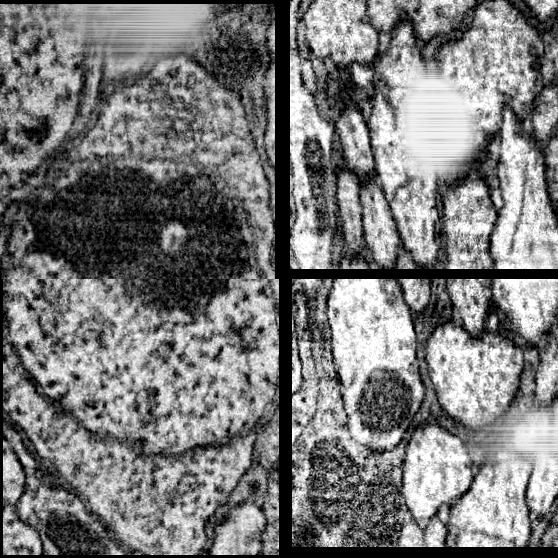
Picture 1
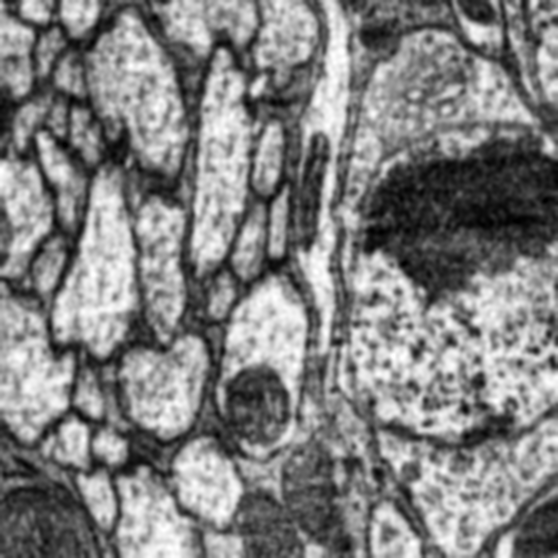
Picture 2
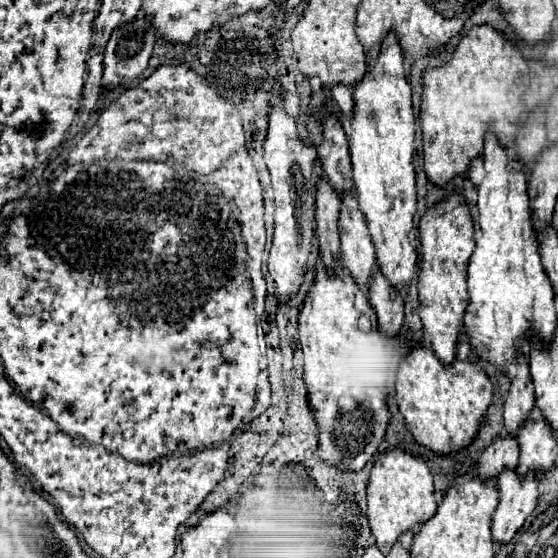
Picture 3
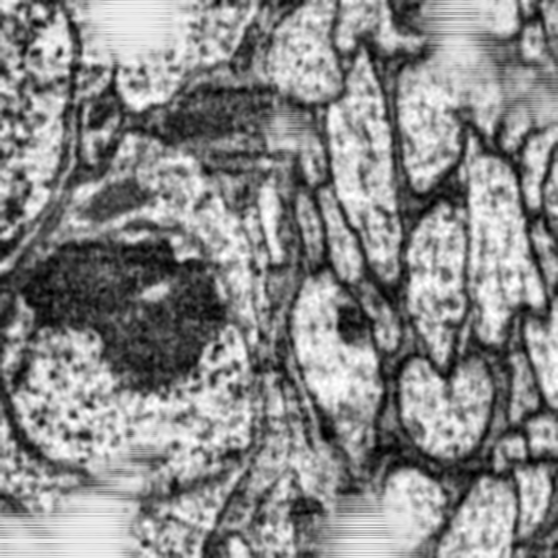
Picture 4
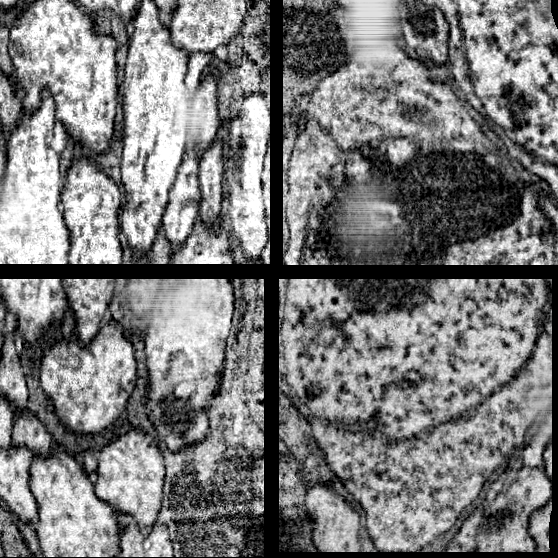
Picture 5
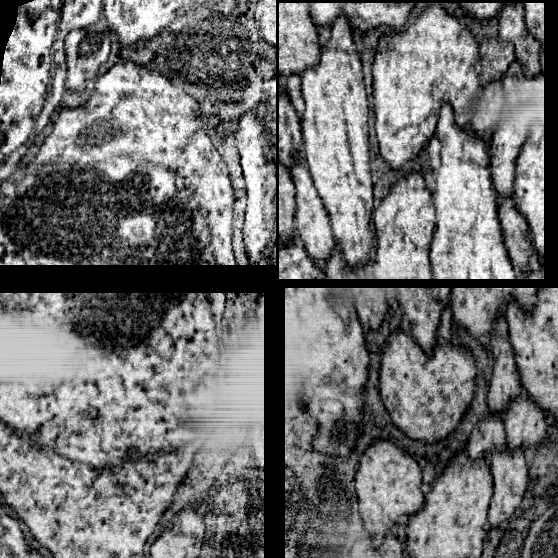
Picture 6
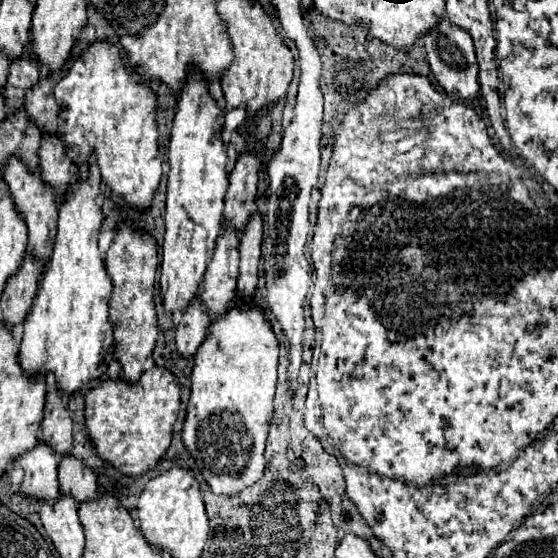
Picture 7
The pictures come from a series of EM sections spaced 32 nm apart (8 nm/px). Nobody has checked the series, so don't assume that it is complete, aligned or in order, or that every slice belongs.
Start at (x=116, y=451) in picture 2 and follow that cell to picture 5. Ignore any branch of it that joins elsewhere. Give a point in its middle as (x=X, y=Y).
(x=29, y=432)

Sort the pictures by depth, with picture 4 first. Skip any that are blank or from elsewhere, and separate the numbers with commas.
4, 6, 5, 3, 1, 7, 2

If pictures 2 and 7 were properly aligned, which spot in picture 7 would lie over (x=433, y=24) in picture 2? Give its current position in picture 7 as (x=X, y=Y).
(x=406, y=67)

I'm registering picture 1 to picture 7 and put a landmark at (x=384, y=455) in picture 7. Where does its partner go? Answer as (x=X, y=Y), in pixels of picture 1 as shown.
(x=214, y=427)

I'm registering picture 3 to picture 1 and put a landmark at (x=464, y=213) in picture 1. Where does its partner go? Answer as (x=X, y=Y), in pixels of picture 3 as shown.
(x=443, y=243)

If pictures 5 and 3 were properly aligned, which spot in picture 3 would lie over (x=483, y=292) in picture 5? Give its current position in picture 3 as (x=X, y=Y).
(x=56, y=311)

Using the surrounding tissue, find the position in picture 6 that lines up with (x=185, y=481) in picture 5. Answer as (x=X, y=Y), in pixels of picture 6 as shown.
(x=334, y=499)

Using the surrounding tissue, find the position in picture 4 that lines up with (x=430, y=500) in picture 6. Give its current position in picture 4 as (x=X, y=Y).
(x=456, y=525)

